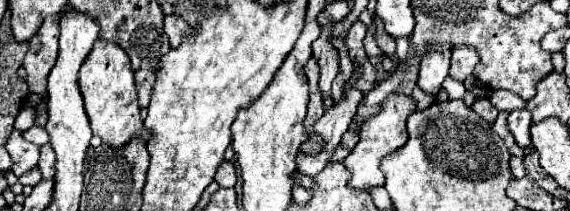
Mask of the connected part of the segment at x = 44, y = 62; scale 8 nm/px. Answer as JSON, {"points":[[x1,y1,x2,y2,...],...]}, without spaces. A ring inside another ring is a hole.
{"points":[[47,16,39,32,29,40,29,50,23,60,29,88,35,94,43,94,47,88,47,76,57,60,57,40,59,16]]}

